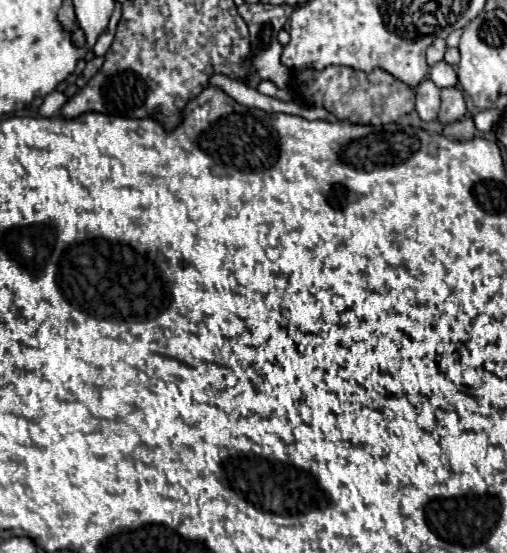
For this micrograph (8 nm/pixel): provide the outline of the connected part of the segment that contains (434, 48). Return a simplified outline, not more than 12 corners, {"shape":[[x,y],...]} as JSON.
{"shape":[[434,38],[428,48],[428,66],[440,62],[446,42]]}

